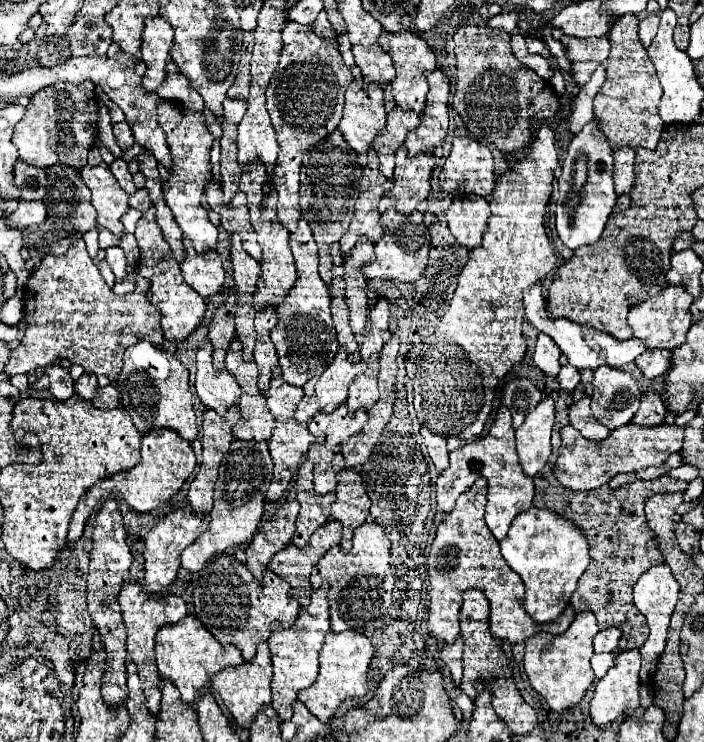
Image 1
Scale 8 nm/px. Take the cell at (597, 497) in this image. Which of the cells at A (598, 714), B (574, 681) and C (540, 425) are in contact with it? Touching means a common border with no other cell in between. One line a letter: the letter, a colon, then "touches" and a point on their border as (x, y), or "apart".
A: touches (631, 648)
B: touches (593, 615)
C: touches (538, 471)

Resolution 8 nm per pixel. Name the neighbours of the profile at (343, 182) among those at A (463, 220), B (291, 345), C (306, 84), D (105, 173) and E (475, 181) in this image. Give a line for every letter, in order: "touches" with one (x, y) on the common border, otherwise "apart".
A: apart
B: touches (317, 251)
C: touches (304, 159)
D: apart
E: apart

